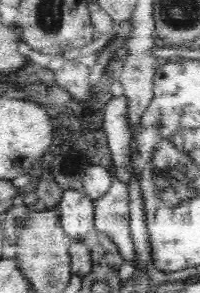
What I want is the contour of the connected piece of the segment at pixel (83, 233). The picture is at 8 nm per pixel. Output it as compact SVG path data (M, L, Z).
M69 189L63 191L63 198L56 208L61 227L75 241L83 241L95 229L94 201L84 191Z

